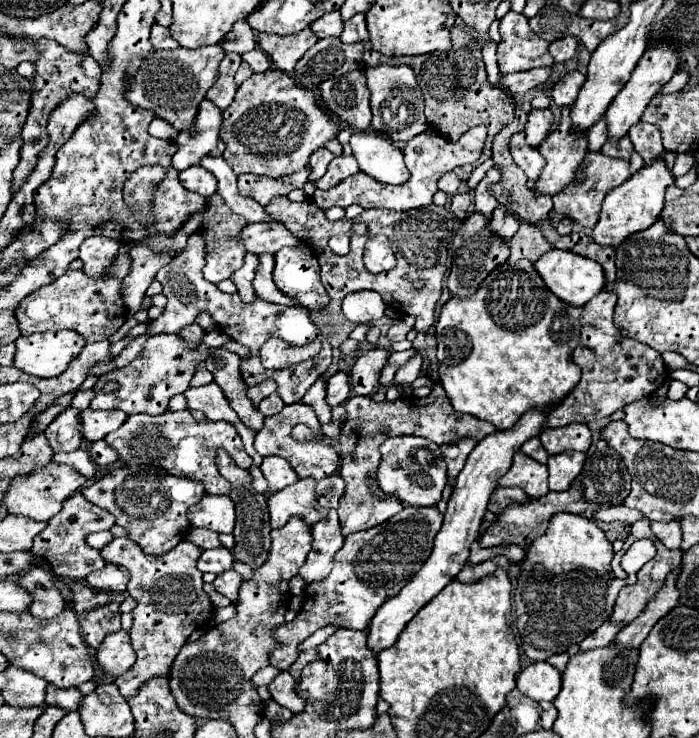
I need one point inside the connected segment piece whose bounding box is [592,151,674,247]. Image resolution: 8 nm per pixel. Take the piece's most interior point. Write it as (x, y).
(637, 203)

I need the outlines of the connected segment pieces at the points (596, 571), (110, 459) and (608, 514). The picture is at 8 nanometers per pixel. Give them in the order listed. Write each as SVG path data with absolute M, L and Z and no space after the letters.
M556 513L550 517L546 533L530 543L526 557L520 561L520 575L514 591L518 633L524 639L532 639L526 641L528 647L524 649L530 659L544 661L550 655L564 653L570 645L586 639L592 631L596 631L596 627L604 623L604 619L612 615L618 591L624 585L624 581L616 579L610 571L612 557L612 543L606 539L604 531L592 523L592 519L574 513Z
M104 439L94 441L94 443L90 445L90 457L92 457L94 463L98 463L98 465L102 465L102 467L114 465L114 463L120 459L118 451L112 449Z
M614 505L614 507L608 507L608 509L600 509L600 511L594 513L594 517L600 523L616 523L618 521L620 525L624 525L624 523L632 525L638 519L644 519L644 515L640 511L634 511L626 505Z

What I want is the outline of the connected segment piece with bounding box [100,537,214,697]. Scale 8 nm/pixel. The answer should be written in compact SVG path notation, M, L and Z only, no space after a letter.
M118 537L118 539L112 539L108 545L104 545L100 549L100 553L102 553L106 563L116 563L116 565L122 565L130 571L130 581L128 581L126 591L138 603L132 609L134 623L132 623L132 629L130 629L132 647L136 651L136 663L132 665L132 675L122 675L120 679L116 679L116 685L118 685L120 693L124 697L132 697L132 695L136 695L140 685L146 683L148 679L152 679L156 675L168 675L174 657L178 655L178 651L182 649L182 645L186 643L190 633L200 629L214 613L210 597L202 589L202 573L196 569L196 561L202 555L202 551L198 547L194 547L190 541L180 541L172 551L168 551L168 555L158 555L158 557L152 555L150 557L150 555L144 555L140 551L140 547L136 547L136 543L132 543L128 537Z

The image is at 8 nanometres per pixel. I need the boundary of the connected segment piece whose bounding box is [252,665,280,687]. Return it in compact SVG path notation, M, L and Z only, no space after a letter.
M270 665L268 667L264 667L264 669L260 669L258 673L254 673L254 677L252 677L252 685L254 687L260 687L260 685L268 685L272 679L274 679L274 675L276 673L280 673L278 669L272 669Z

